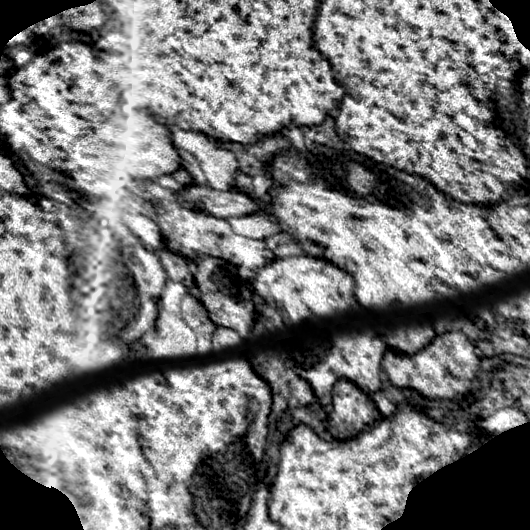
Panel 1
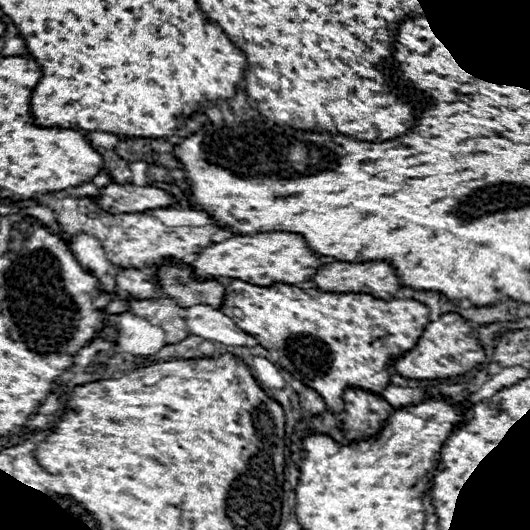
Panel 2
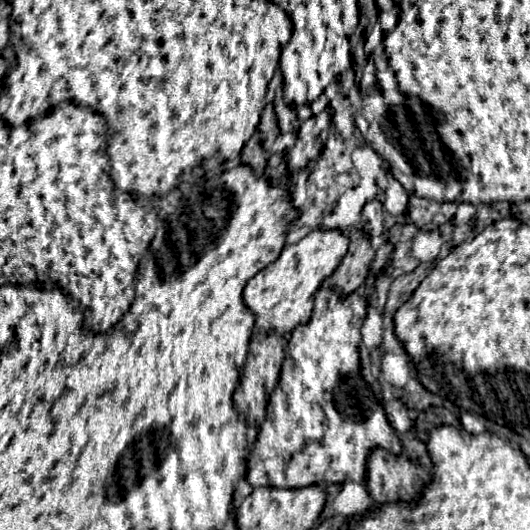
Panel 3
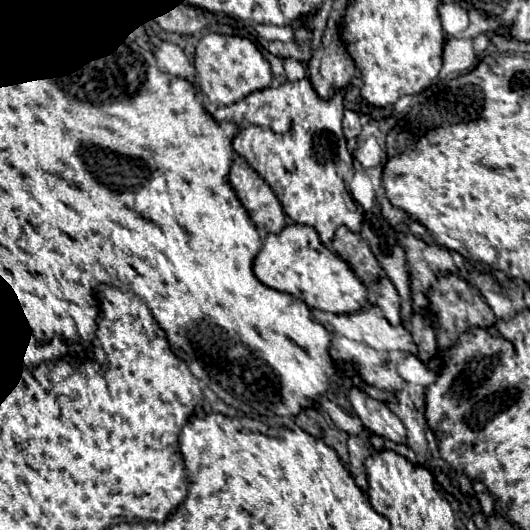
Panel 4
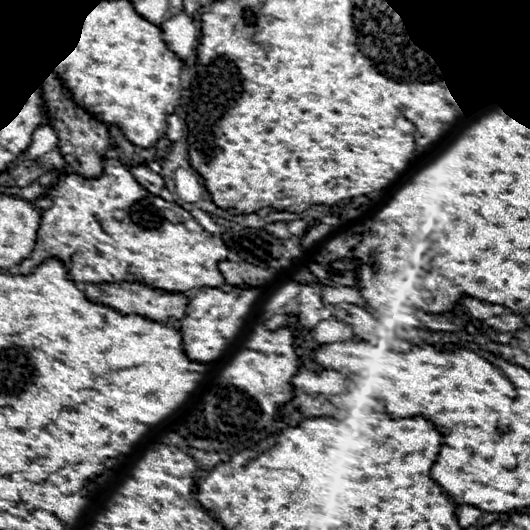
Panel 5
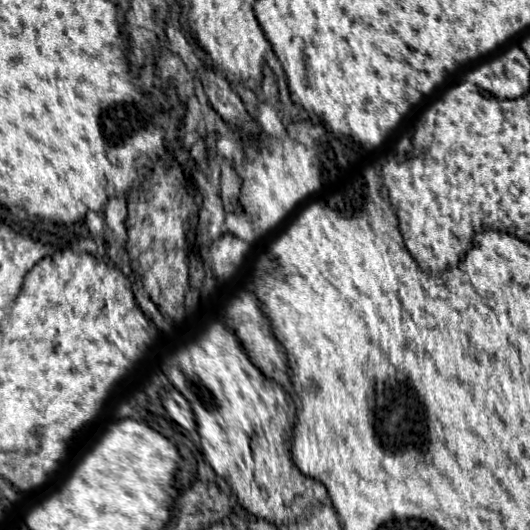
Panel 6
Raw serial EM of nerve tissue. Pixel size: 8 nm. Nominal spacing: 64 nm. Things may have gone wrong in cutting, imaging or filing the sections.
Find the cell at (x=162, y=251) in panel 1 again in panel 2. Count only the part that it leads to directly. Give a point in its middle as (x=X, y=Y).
(x=132, y=280)

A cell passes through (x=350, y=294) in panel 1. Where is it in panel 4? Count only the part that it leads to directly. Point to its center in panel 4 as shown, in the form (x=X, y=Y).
(x=291, y=258)

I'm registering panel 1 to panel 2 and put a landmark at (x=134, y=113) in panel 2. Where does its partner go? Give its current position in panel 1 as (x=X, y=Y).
(x=218, y=115)

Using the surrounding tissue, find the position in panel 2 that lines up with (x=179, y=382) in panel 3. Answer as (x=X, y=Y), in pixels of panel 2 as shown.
(x=409, y=211)

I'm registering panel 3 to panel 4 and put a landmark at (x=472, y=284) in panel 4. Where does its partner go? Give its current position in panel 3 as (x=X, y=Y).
(x=451, y=229)

